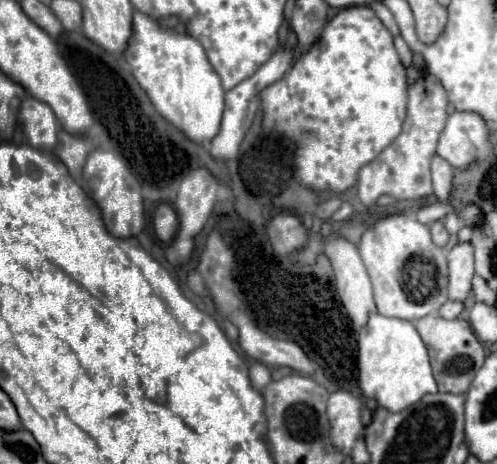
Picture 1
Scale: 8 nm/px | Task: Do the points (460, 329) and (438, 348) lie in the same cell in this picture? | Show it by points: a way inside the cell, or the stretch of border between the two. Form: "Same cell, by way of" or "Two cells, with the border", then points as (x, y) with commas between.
Same cell, by way of (442, 339)

